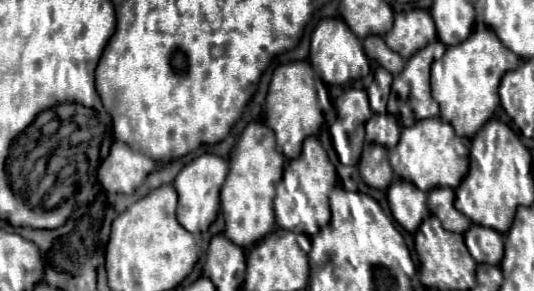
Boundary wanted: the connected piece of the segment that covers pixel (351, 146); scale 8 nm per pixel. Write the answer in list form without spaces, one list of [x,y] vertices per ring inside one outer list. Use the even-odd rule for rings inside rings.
[[[349,88],[334,100],[337,120],[330,127],[335,151],[343,163],[351,163],[351,157],[361,157],[365,140],[365,124],[372,116],[368,96],[364,89]]]

